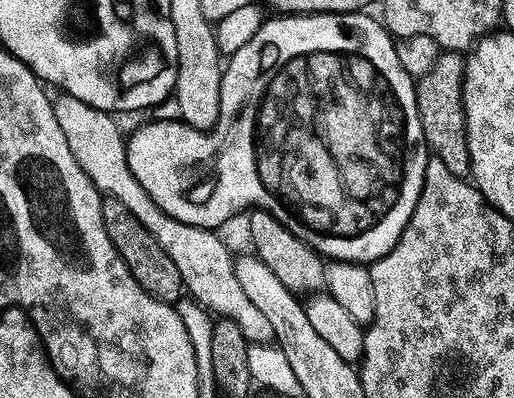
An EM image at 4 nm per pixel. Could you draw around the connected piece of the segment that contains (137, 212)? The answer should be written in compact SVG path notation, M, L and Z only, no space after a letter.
M65 93L59 96L59 99L53 100L56 121L64 132L64 138L68 140L68 149L72 149L72 157L76 157L76 165L80 165L84 173L88 173L95 189L101 191L103 196L111 195L127 205L129 212L144 225L144 229L148 229L148 233L156 237L156 241L168 253L168 257L172 257L176 269L180 269L183 288L200 306L215 311L215 316L236 321L247 343L269 344L275 338L272 324L244 293L234 272L235 256L221 243L215 232L174 220L144 191L140 181L132 177L132 169L128 167L126 156L124 131L122 135L117 121L114 120L117 118L111 112L84 105L84 101Z

